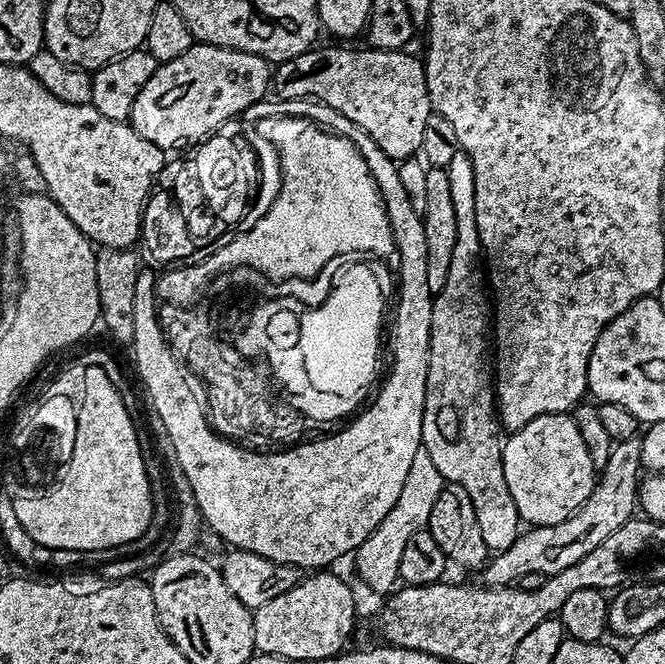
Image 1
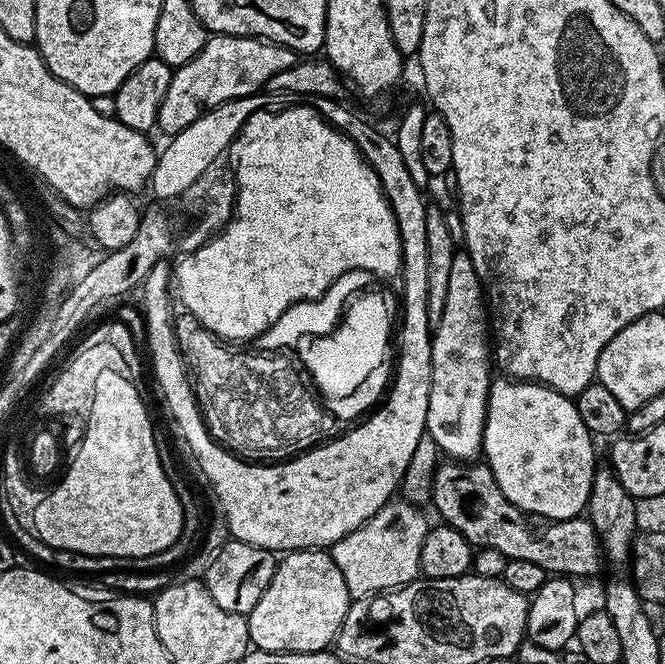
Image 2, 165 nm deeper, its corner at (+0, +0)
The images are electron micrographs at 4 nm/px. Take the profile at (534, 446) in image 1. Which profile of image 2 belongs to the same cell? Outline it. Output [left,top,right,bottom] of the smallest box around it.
[482,378,598,522]

